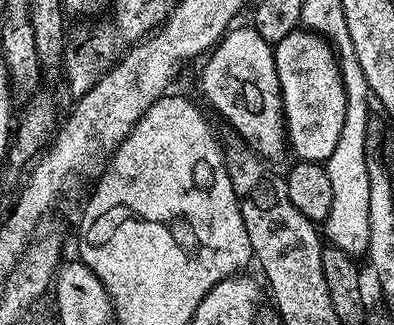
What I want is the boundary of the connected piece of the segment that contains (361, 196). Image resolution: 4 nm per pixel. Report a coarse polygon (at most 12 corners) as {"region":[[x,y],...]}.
{"region":[[347,77],[340,138],[325,164],[326,240],[354,257],[369,245],[370,89]]}

